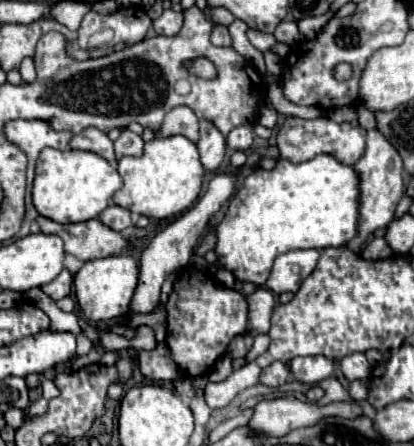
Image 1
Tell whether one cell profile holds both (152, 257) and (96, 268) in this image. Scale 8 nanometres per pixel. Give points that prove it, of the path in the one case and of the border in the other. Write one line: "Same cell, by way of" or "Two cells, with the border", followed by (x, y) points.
Two cells, with the border (120, 320), (124, 318), (124, 316), (128, 315), (129, 305), (130, 302), (132, 302), (134, 292), (137, 288), (140, 271), (138, 259)

